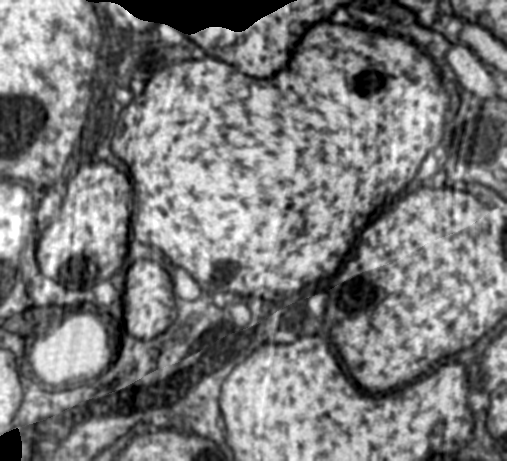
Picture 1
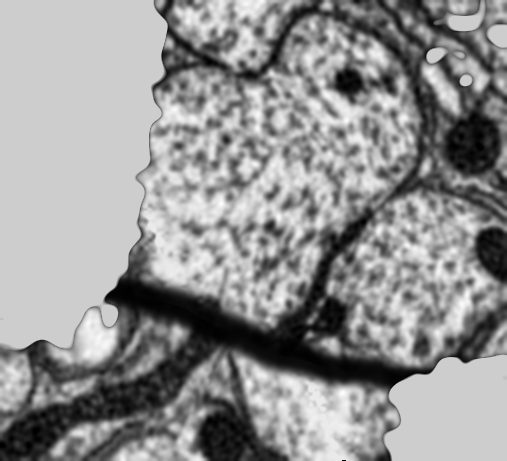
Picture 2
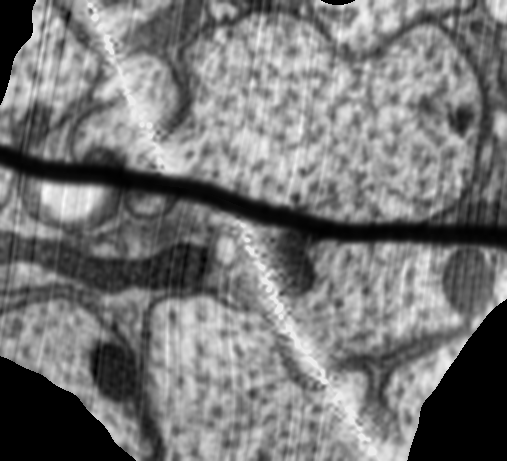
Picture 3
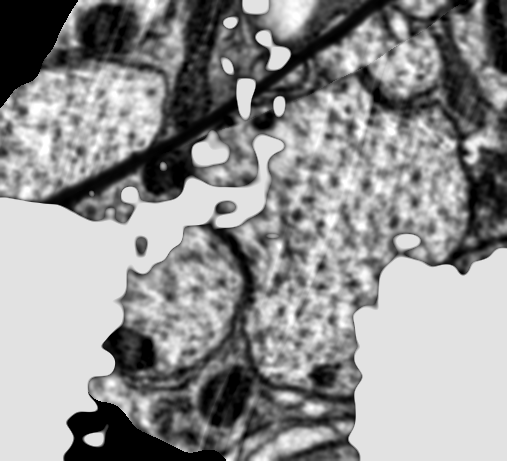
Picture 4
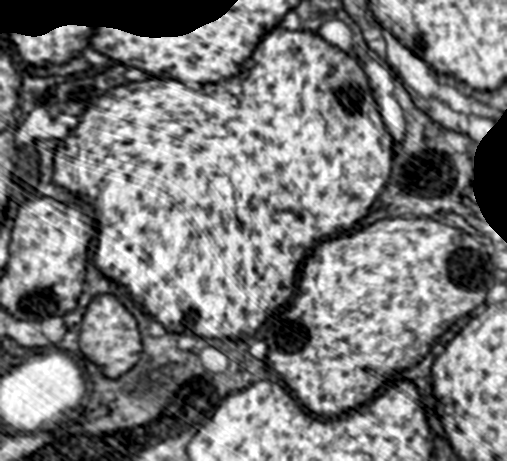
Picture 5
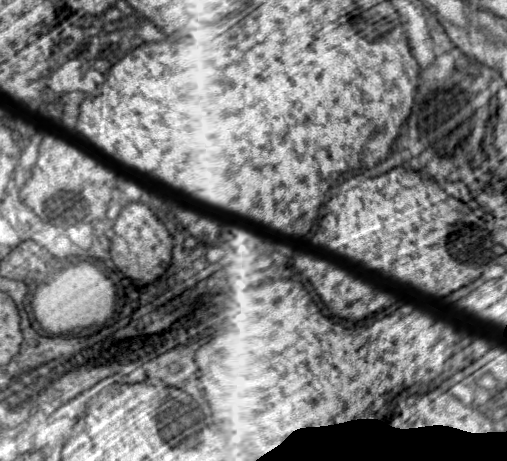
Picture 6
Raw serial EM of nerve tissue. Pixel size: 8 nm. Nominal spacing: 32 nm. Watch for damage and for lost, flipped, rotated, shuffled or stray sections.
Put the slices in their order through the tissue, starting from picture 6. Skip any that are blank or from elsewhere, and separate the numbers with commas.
6, 5, 4, 3, 2, 1

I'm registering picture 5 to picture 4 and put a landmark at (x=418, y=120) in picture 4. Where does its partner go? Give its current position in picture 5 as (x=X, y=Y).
(x=82, y=184)

